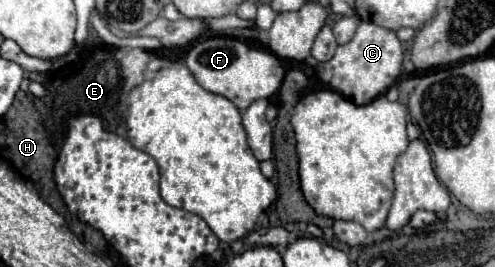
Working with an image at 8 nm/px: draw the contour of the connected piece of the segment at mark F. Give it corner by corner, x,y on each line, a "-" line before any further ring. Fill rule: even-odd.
206,36
198,40
186,54
186,66
202,88
228,98
240,110
246,110
254,100
270,98
284,80
284,66
276,54
250,48
242,40
228,36

